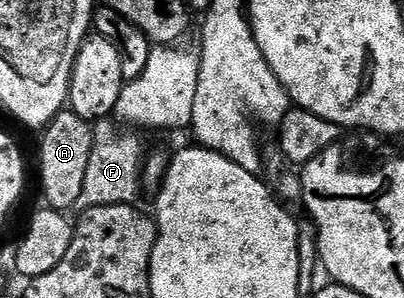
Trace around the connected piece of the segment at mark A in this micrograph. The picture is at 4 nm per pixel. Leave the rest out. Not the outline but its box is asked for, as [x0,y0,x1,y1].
[39,107,95,211]

